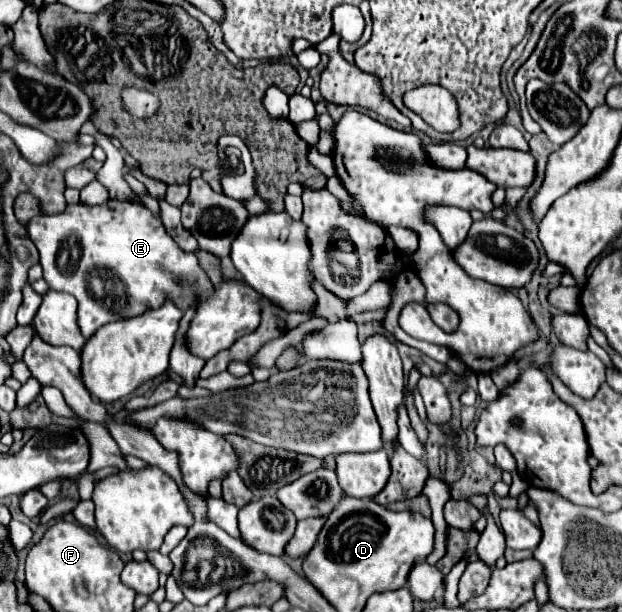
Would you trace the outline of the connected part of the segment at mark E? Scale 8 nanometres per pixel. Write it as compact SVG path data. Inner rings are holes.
M117 200L103 206L69 204L61 214L33 216L27 224L27 232L39 250L45 282L53 290L65 290L77 298L77 324L85 338L91 338L103 324L161 308L165 298L177 300L177 306L185 310L193 302L193 294L209 294L215 290L209 288L205 276L197 272L193 254L183 252L165 232L161 218L155 218L149 208L139 204L121 204Z

